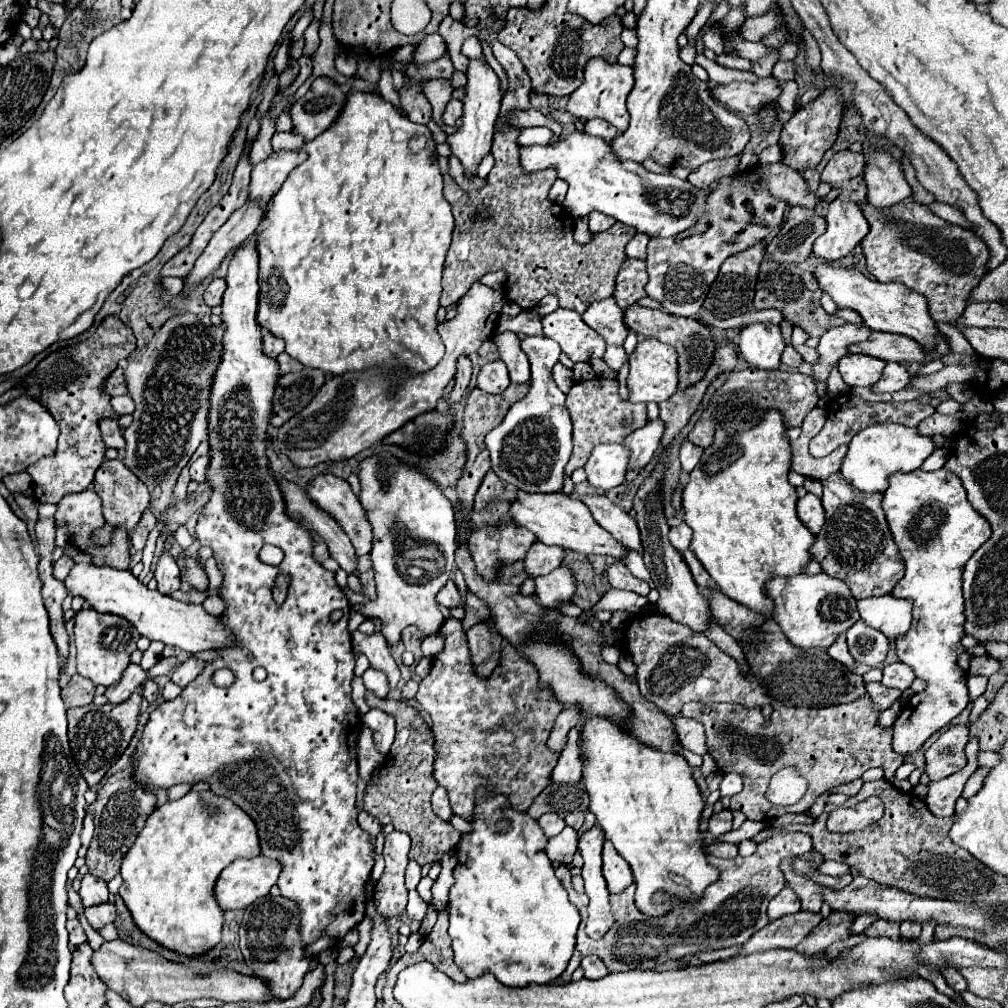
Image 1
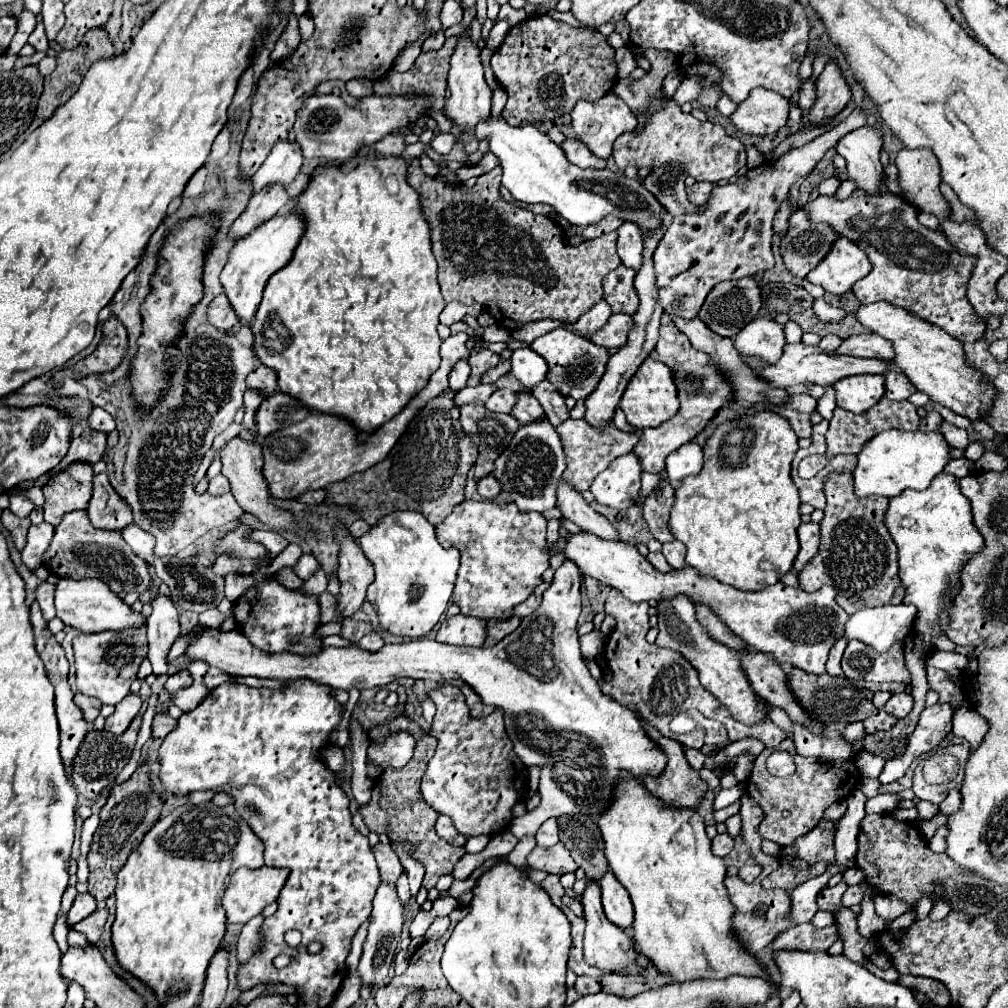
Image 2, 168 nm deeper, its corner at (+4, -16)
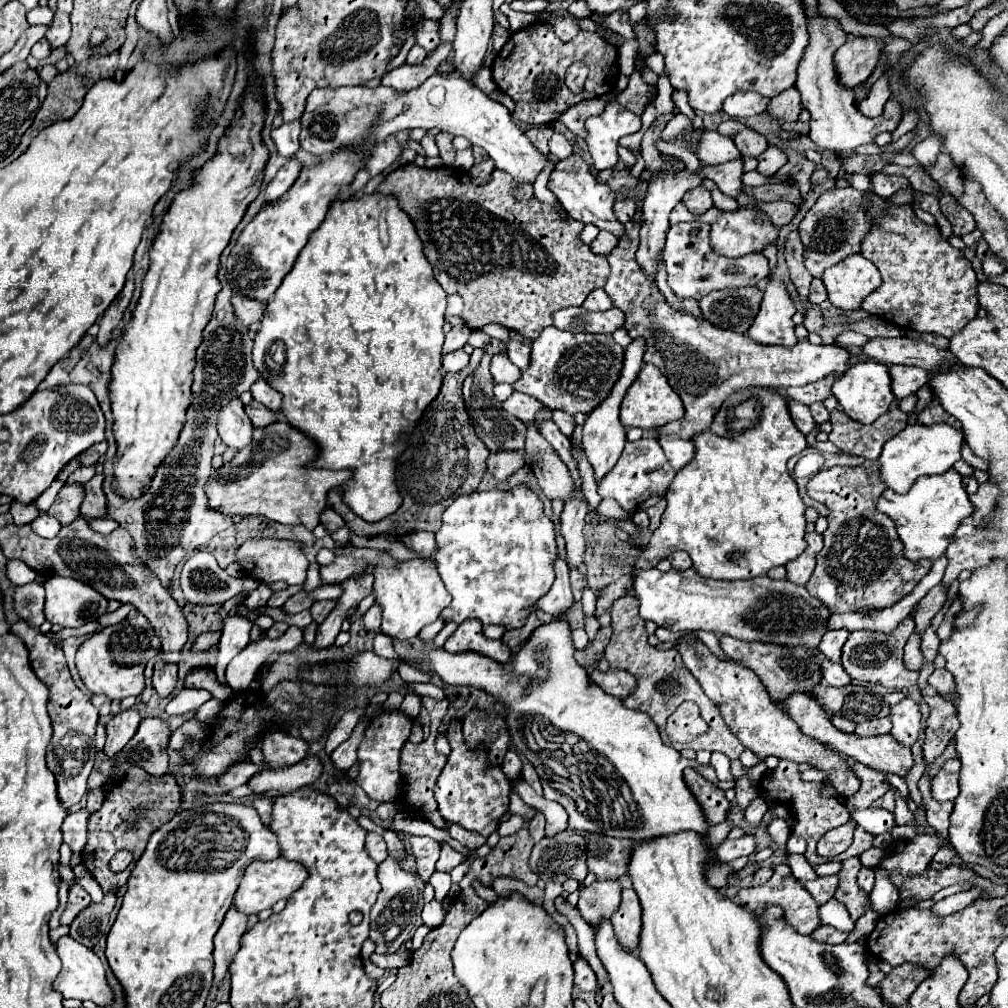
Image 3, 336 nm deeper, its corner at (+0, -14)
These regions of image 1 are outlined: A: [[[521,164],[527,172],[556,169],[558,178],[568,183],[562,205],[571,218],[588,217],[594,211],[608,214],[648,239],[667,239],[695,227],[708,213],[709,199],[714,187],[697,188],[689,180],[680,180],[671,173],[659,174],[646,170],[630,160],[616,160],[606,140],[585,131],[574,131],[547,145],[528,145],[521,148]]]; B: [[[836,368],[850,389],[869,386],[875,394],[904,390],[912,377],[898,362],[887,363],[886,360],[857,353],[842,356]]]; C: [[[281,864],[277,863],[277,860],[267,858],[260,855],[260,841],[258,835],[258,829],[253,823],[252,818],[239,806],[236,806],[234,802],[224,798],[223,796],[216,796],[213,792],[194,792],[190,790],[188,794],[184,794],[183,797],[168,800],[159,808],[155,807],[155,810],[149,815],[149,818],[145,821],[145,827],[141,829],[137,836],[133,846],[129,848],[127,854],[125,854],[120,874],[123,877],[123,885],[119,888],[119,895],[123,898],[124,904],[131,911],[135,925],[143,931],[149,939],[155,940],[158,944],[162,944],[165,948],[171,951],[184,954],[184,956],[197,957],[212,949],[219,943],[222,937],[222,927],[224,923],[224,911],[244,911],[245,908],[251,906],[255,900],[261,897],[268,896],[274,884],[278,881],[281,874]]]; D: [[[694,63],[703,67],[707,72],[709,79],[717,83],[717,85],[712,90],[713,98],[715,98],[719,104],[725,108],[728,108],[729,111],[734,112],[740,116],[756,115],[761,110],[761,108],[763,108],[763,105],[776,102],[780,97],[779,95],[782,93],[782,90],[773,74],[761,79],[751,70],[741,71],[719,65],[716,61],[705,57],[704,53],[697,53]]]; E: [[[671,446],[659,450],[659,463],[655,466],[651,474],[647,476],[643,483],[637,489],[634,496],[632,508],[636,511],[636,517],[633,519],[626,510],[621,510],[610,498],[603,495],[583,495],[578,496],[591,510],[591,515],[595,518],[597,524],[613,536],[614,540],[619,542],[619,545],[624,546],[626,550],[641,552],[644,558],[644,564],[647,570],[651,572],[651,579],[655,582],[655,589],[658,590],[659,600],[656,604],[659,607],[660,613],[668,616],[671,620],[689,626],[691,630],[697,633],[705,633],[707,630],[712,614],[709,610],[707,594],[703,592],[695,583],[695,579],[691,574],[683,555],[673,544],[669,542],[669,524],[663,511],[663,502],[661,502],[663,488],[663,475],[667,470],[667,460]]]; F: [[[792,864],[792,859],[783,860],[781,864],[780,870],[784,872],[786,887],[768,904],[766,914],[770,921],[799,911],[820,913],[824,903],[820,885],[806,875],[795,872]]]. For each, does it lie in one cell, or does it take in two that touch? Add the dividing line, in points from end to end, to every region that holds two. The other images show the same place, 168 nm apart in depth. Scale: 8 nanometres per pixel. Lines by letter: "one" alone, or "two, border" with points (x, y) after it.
A: one
B: two, border (887, 363), (877, 381), (869, 386)
C: two, border (259, 855), (238, 857), (218, 874), (212, 895), (224, 910)
D: two, border (760, 79), (755, 81), (733, 80), (717, 84)
E: two, border (634, 518), (639, 530), (642, 553)
F: two, border (786, 886), (796, 896), (801, 910)

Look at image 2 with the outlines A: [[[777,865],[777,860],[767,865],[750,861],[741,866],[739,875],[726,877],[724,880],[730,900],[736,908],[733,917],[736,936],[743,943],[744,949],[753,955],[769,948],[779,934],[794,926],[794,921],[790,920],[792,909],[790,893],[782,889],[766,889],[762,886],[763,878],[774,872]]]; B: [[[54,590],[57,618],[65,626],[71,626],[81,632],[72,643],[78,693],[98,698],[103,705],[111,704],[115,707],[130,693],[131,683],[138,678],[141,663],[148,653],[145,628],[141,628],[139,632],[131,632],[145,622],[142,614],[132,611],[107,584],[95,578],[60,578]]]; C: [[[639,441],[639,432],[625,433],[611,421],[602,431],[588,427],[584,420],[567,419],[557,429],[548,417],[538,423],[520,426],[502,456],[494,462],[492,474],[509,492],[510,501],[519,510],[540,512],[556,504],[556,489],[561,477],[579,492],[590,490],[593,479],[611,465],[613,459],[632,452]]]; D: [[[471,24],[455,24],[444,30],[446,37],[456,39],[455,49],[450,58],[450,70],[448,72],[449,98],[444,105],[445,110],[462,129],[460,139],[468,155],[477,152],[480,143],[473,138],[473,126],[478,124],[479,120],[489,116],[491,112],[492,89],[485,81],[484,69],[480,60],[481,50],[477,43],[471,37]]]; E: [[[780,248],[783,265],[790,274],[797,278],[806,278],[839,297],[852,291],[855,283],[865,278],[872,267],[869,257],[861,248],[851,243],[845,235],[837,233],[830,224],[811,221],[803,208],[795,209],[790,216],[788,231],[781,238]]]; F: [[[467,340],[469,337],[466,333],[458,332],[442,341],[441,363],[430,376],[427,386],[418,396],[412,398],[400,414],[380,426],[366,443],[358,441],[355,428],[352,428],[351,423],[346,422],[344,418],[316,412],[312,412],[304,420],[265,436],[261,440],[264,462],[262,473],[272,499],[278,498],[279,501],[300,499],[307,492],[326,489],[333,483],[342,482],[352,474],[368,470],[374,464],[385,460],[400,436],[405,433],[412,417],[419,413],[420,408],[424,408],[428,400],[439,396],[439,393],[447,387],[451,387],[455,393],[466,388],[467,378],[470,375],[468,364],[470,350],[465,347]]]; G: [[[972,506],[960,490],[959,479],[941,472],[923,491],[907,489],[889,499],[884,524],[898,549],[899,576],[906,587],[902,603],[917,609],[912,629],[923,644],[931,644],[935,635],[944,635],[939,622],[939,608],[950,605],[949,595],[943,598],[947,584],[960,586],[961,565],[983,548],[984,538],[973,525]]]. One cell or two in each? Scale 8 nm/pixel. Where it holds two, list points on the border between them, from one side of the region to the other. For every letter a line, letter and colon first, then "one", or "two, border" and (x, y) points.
A: two, border (762, 865), (758, 876), (750, 883), (744, 882), (738, 875)
B: two, border (132, 630), (104, 630), (81, 633)
C: two, border (556, 429), (565, 459), (562, 476)
D: one
E: two, border (840, 235), (833, 242), (826, 256), (806, 277)
F: two, border (467, 359), (461, 358), (452, 365), (447, 374), (449, 386)
G: one

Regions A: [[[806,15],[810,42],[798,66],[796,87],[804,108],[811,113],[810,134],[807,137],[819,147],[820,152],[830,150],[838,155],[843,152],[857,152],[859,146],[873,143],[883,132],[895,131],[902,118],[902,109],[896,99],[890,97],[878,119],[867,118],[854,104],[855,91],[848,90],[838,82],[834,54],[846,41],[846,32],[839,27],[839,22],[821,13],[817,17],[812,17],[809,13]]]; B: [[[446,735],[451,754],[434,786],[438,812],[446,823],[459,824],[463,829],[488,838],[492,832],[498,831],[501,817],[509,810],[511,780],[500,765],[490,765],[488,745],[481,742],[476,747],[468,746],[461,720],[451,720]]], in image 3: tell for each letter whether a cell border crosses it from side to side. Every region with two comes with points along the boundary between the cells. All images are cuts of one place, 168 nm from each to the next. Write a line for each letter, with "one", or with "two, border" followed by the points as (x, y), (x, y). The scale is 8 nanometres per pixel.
A: one
B: one

